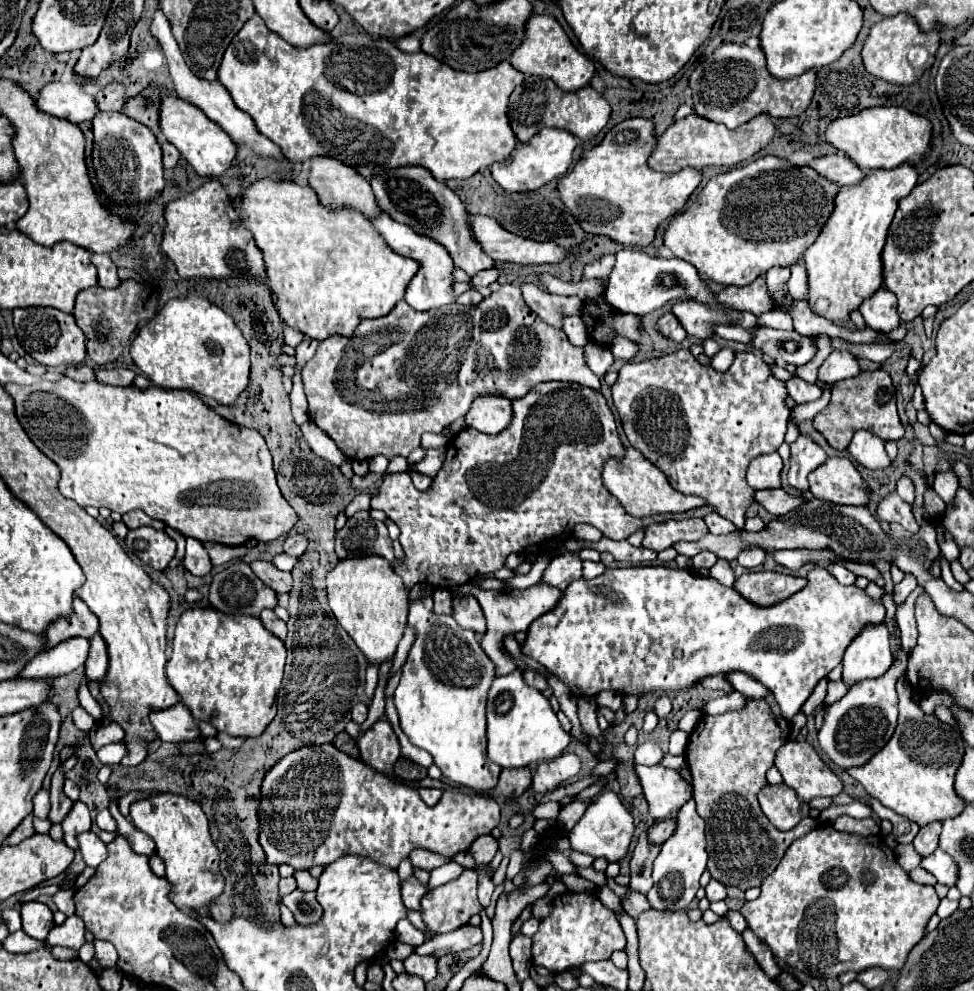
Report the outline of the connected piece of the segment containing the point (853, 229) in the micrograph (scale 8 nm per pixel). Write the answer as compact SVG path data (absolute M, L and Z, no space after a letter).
M906 162L892 170L882 170L882 168L872 170L856 186L844 186L838 190L838 194L834 198L834 212L826 220L816 242L804 252L804 262L806 262L806 270L808 270L808 288L810 288L808 304L816 314L820 314L836 324L846 322L850 318L850 312L856 310L862 304L862 300L870 298L882 286L880 252L884 248L888 226L894 218L898 202L902 198L906 198L916 184L918 184L918 170L914 168L912 162Z

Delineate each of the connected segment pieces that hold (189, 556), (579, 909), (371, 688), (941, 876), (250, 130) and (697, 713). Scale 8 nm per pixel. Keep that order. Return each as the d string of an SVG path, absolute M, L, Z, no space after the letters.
M194 538L186 540L186 556L184 556L182 566L194 576L206 576L212 570L210 556L198 540L194 540Z
M566 892L552 900L550 916L540 920L538 932L532 936L532 964L546 968L550 974L560 974L584 962L608 960L612 952L624 948L626 936L616 914L596 894Z
M370 664L366 671L366 695L371 699L374 695L377 683L379 679L379 666L375 664Z
M940 848L936 852L932 852L930 856L922 858L920 868L934 874L936 880L946 886L954 886L954 880L958 878L958 866L954 866L954 860Z
M158 8L156 14L154 14L152 34L158 38L160 46L164 48L164 54L166 54L166 60L168 60L168 66L170 66L170 76L172 76L172 80L174 80L174 84L176 84L176 94L178 94L180 98L184 98L184 100L196 104L210 120L214 120L216 124L220 124L220 126L230 134L232 140L250 146L252 150L260 152L260 156L274 156L274 160L278 160L278 162L288 162L288 160L282 156L282 152L278 152L278 146L276 146L274 142L266 140L266 136L262 136L262 134L254 128L254 122L250 120L250 116L246 116L246 112L242 112L242 110L236 108L236 104L232 102L232 96L228 94L228 90L226 90L218 80L214 80L214 82L202 80L202 78L198 78L198 76L186 66L186 62L184 62L184 58L182 58L182 52L178 50L178 44L176 44L172 32L170 32L170 22L166 20L166 16L162 14L160 8Z
M690 710L690 712L686 712L686 714L682 716L682 720L680 720L680 730L692 732L700 716L702 716L702 710Z

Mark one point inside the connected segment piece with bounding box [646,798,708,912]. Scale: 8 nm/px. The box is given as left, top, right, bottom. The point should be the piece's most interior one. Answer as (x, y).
(678, 868)

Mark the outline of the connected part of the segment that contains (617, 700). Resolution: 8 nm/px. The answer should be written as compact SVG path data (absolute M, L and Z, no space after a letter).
M604 690L595 697L596 703L601 707L614 708L614 710L620 710L622 708L622 695L618 692L612 692L612 690Z

